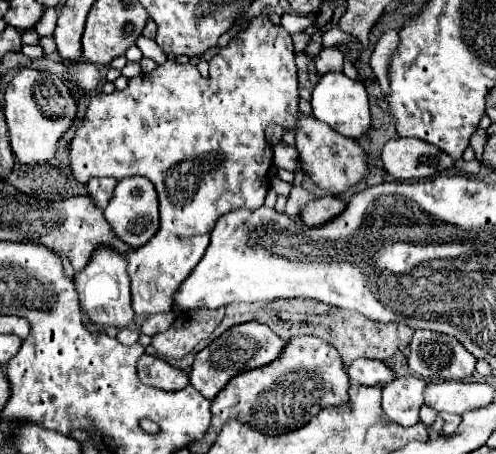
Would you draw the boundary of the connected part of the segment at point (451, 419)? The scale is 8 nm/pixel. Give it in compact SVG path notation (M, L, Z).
M441 414L441 418L445 420L445 424L443 424L443 428L441 428L441 434L443 434L443 436L453 434L453 432L457 430L457 426L461 424L461 416L457 416L457 414Z

